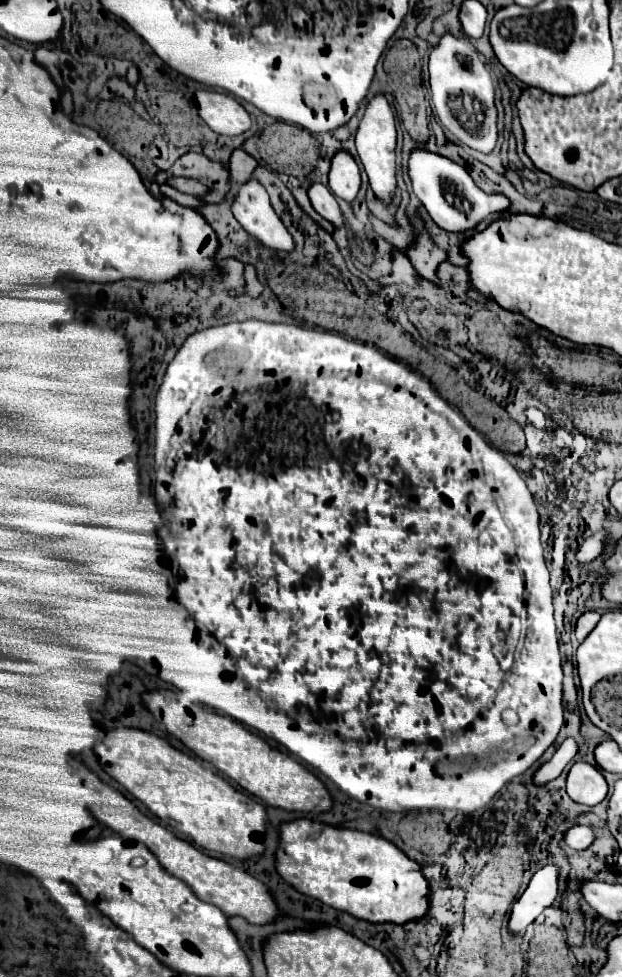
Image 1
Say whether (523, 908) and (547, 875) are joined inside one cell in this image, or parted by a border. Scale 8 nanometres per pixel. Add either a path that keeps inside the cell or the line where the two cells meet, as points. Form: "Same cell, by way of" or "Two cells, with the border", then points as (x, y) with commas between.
Same cell, by way of (535, 892)

